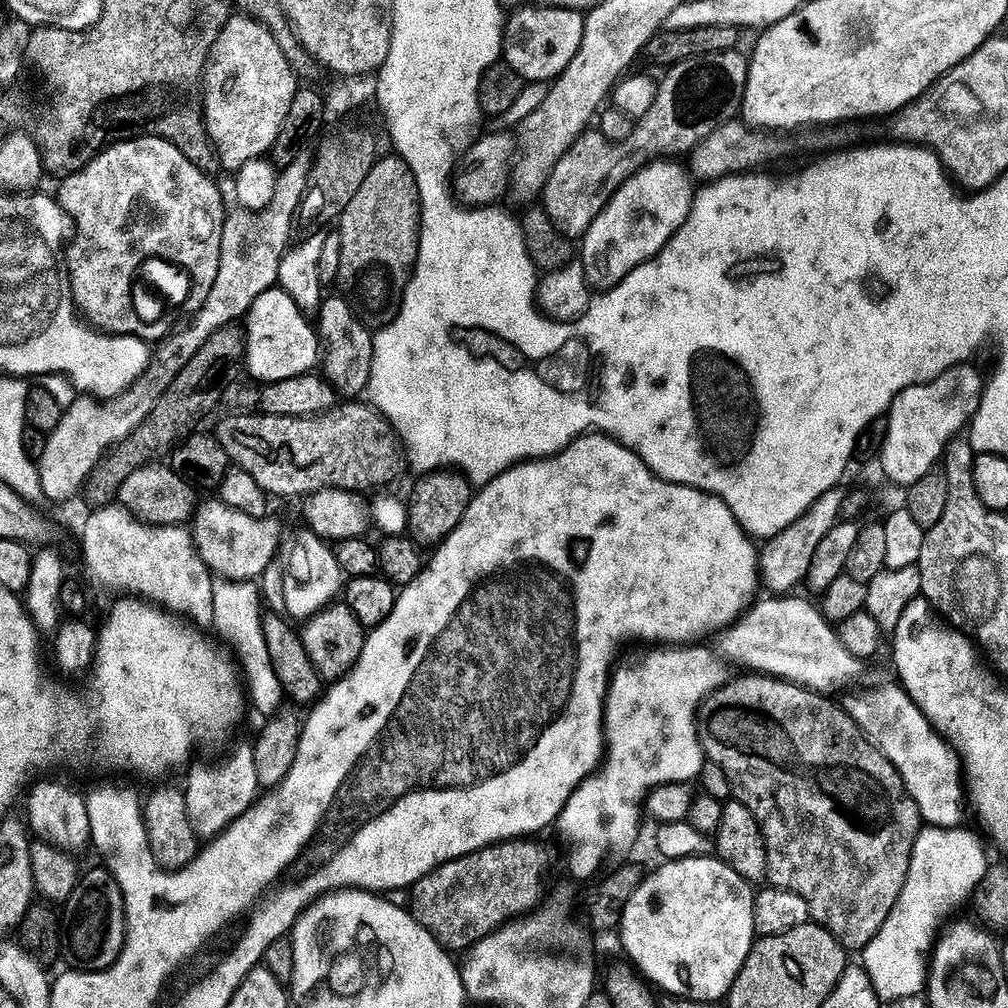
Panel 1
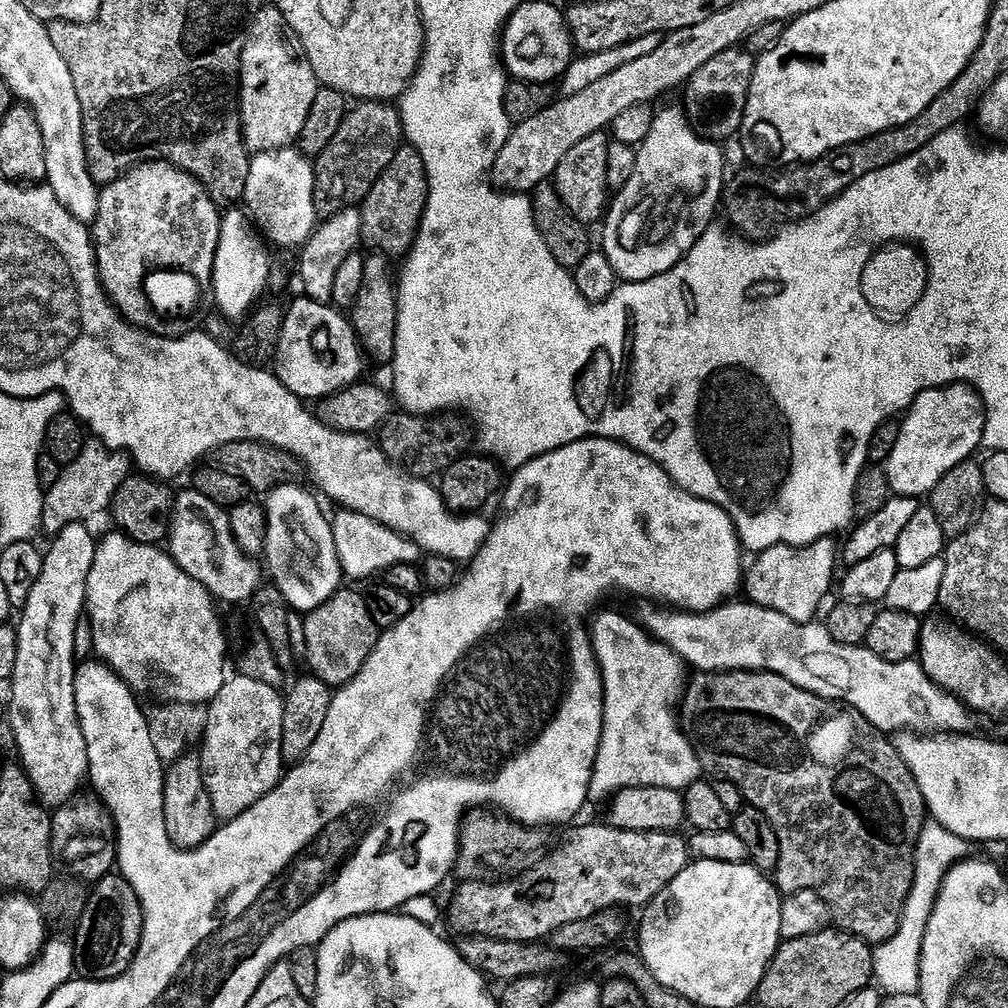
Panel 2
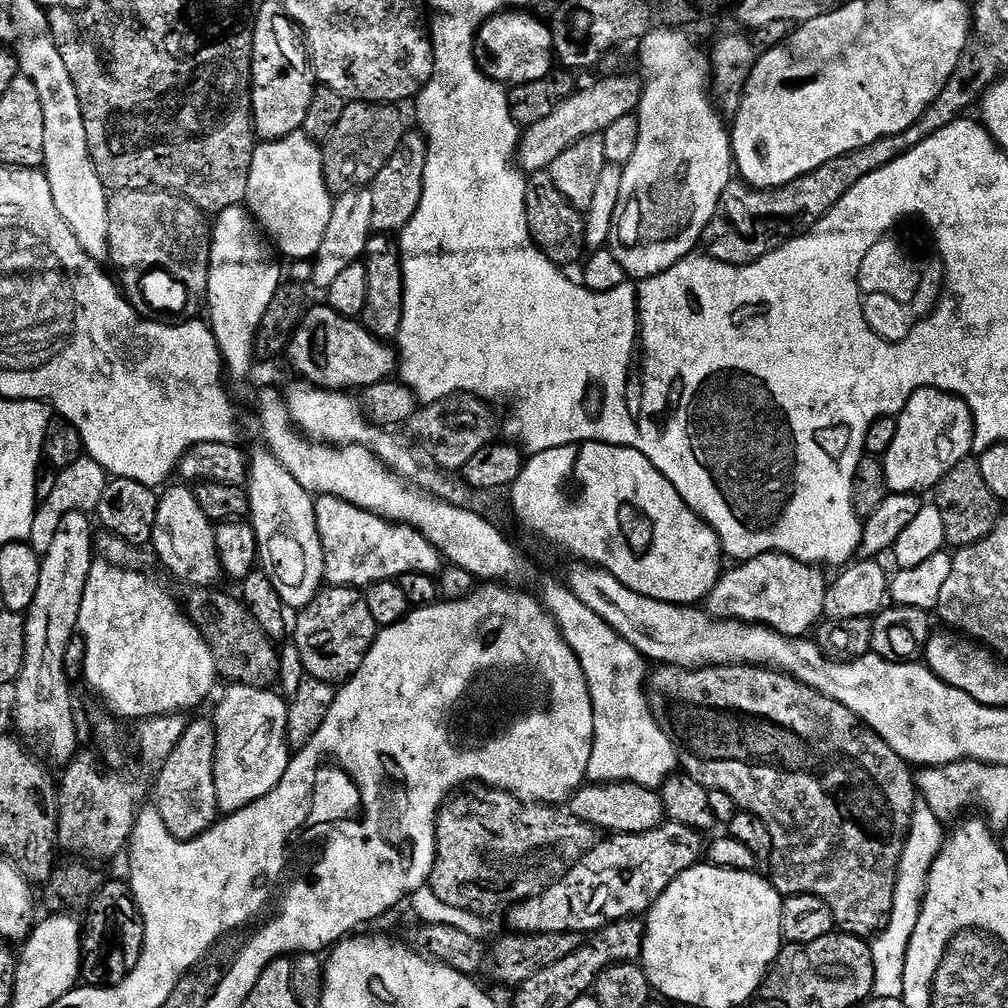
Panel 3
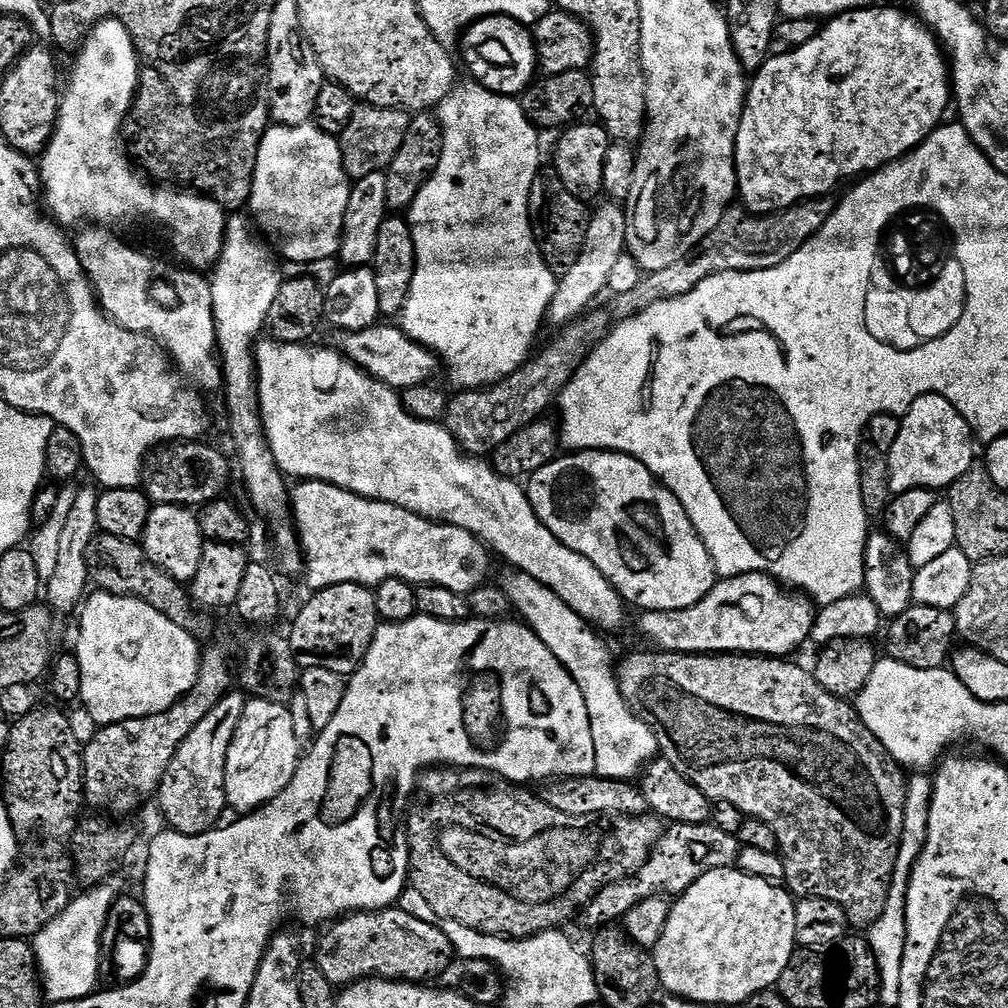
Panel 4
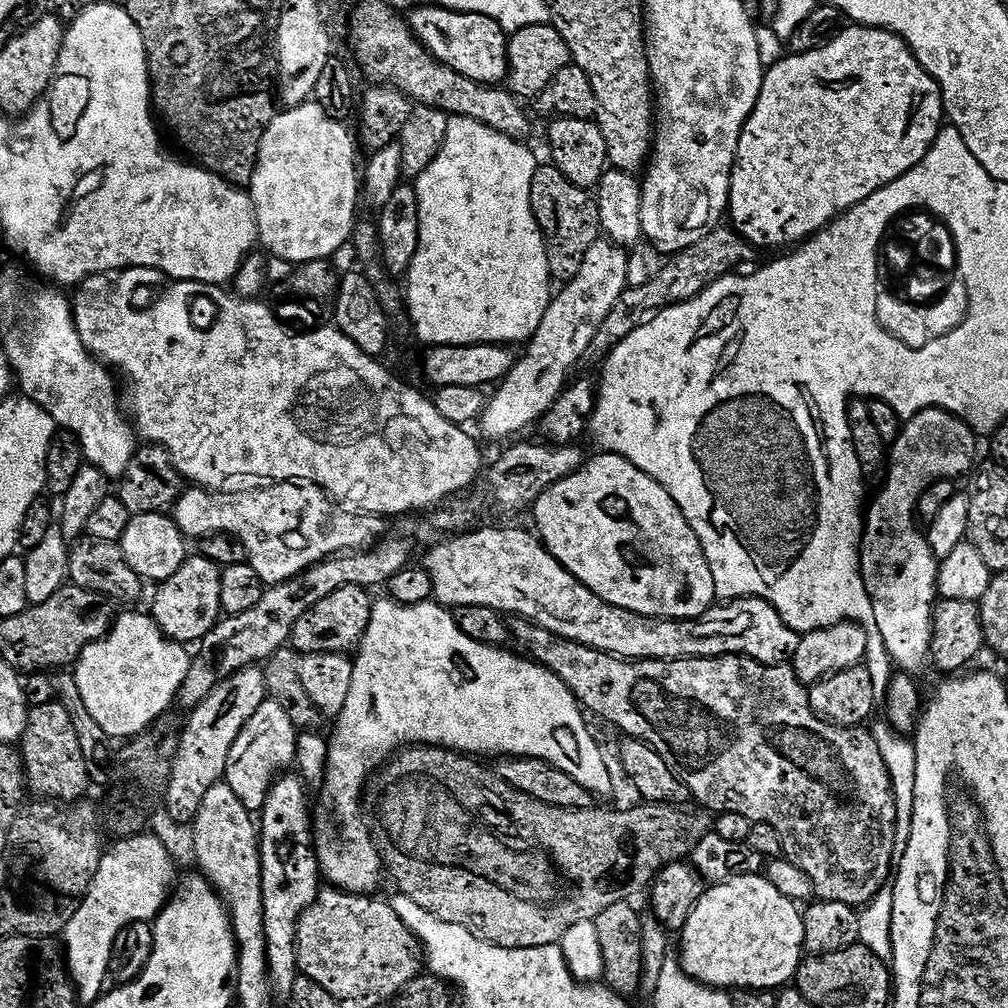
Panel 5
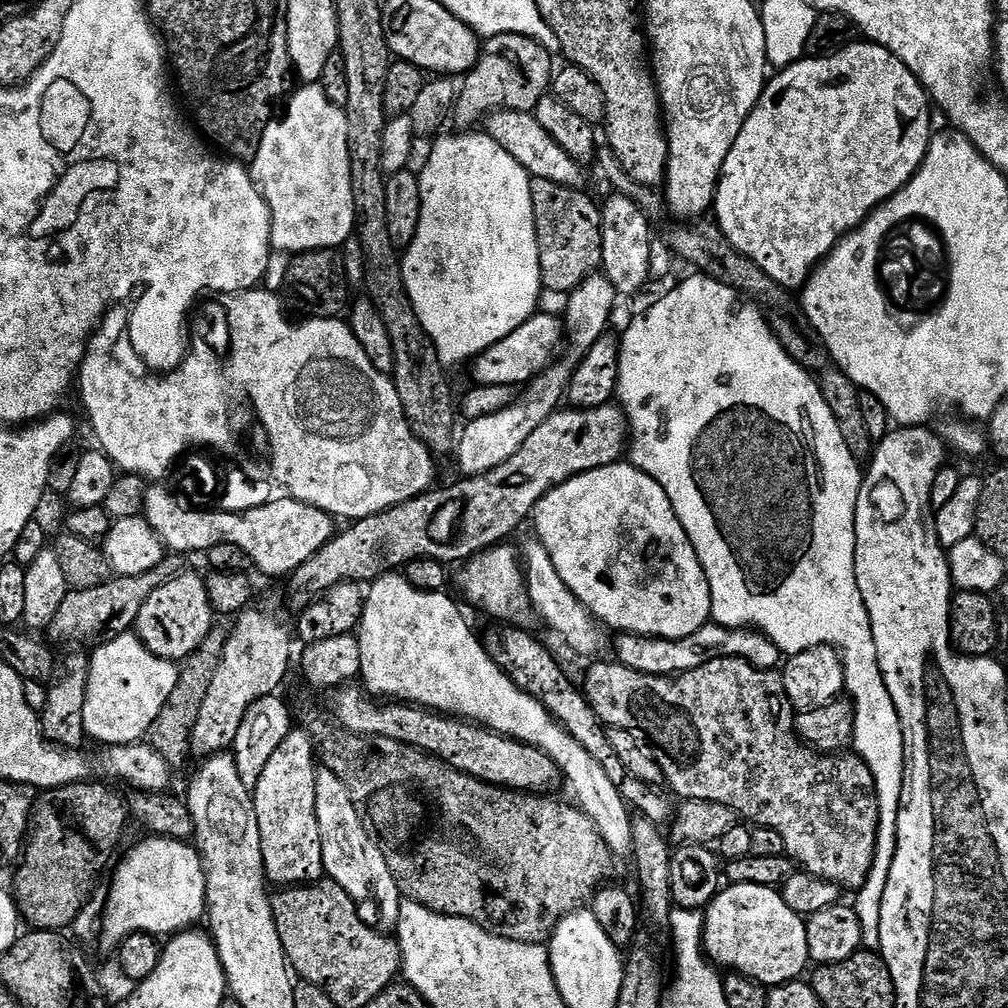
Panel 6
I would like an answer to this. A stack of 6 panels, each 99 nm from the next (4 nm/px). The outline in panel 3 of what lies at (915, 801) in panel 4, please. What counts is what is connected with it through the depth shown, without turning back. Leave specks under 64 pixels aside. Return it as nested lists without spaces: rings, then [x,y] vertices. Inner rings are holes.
[[[917,799],[916,809],[912,815],[912,829],[908,832],[908,841],[900,859],[900,873],[896,879],[896,893],[892,915],[888,917],[888,924],[871,941],[870,947],[874,958],[874,993],[882,998],[901,998],[904,994],[904,967],[906,954],[910,946],[910,938],[918,926],[920,905],[924,903],[924,892],[928,889],[928,874],[932,864],[940,854],[940,849],[946,843],[946,831],[941,817],[934,814],[934,810],[924,801]]]

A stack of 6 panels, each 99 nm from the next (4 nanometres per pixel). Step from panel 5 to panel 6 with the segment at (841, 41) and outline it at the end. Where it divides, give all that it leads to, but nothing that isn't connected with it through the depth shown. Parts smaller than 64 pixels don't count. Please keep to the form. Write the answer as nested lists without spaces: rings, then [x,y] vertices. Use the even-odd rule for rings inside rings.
[[[850,43],[842,51],[835,52],[832,56],[805,58],[797,64],[791,64],[788,68],[779,69],[775,73],[776,77],[773,80],[771,77],[765,83],[764,92],[761,94],[759,102],[746,118],[746,122],[726,158],[724,168],[720,171],[720,184],[716,188],[714,201],[715,223],[720,225],[725,240],[734,246],[734,250],[738,250],[743,256],[753,260],[781,288],[803,289],[813,268],[832,253],[832,249],[843,236],[848,235],[853,228],[858,228],[875,208],[879,208],[898,190],[905,188],[912,175],[920,169],[920,164],[928,153],[928,144],[934,135],[933,109],[930,107],[930,97],[924,91],[924,85],[921,84],[920,79],[893,52],[886,50],[881,44],[860,43]]]

